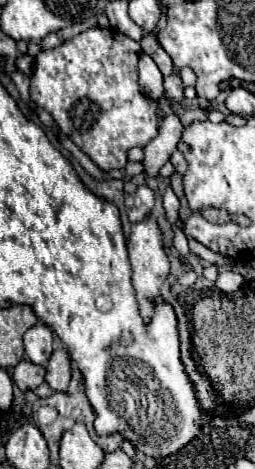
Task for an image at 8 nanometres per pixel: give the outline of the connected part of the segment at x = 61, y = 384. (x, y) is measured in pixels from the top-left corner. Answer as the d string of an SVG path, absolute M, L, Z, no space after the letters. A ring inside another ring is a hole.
M55 350L51 354L45 380L51 386L51 390L67 392L67 386L69 386L69 380L71 380L71 360L69 360L67 350Z

